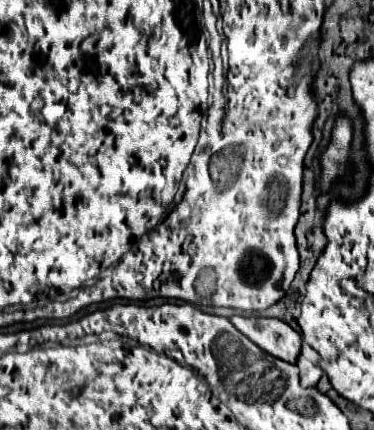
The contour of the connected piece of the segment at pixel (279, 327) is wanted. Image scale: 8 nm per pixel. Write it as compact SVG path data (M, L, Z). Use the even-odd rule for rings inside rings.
M231 316L229 320L241 334L271 356L285 362L295 362L301 348L301 336L287 322L279 318L255 316Z

